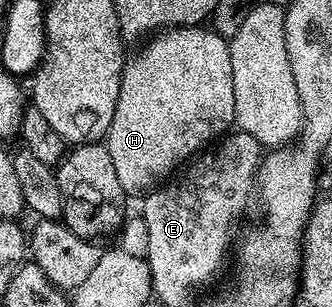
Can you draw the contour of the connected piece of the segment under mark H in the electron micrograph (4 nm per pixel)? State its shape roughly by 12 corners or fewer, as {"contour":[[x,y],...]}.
{"contour":[[163,29],[122,68],[104,145],[127,193],[235,126],[230,44]]}

